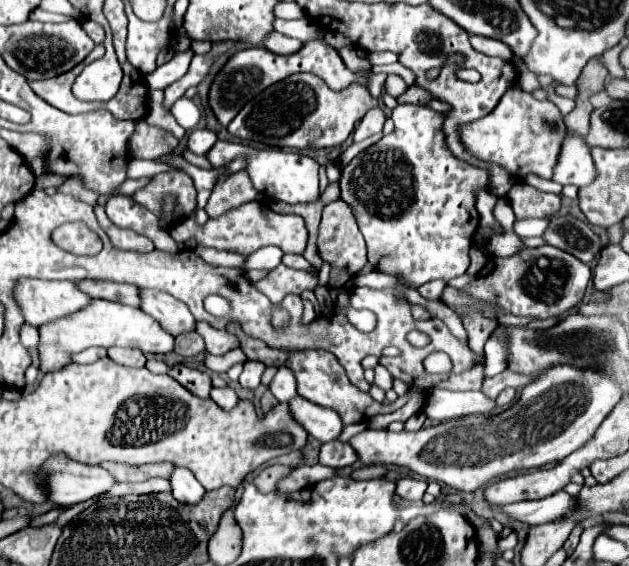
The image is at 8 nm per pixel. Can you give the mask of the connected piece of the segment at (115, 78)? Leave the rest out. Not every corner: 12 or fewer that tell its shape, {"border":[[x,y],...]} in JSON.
{"border":[[113,54],[101,58],[103,78],[85,66],[73,84],[79,100],[107,102],[121,84],[121,66]]}

